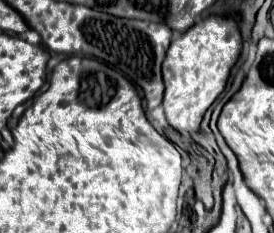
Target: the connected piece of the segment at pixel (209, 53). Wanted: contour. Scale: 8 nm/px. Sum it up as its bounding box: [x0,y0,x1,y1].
[163,16,241,134]

